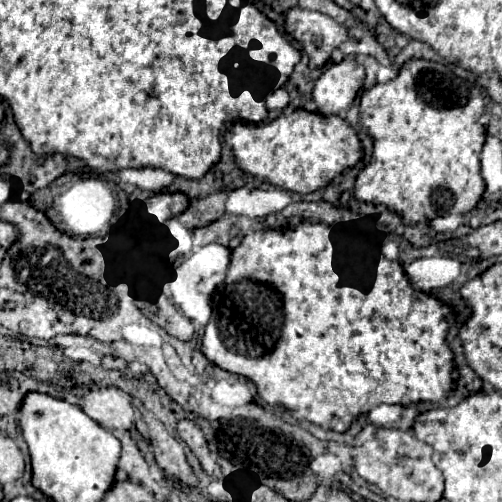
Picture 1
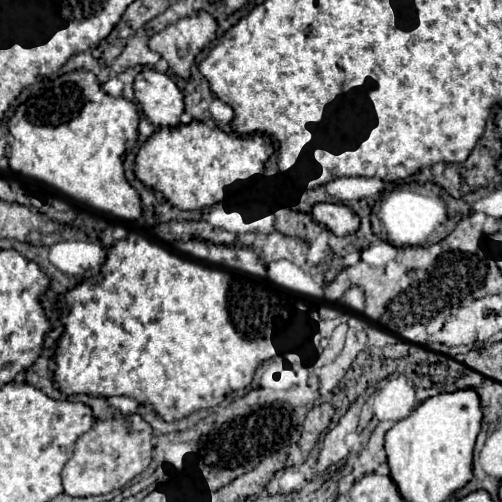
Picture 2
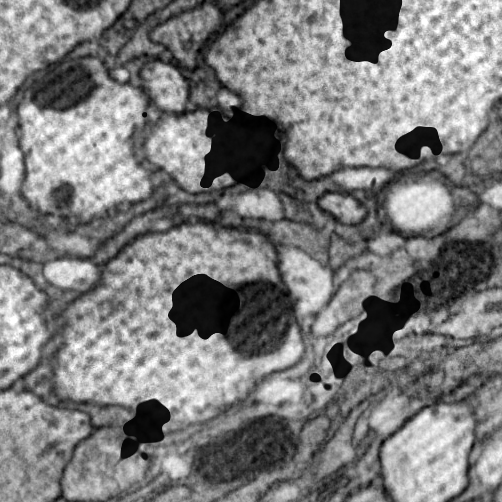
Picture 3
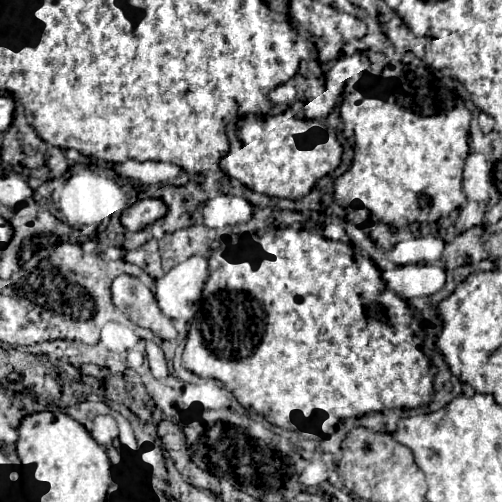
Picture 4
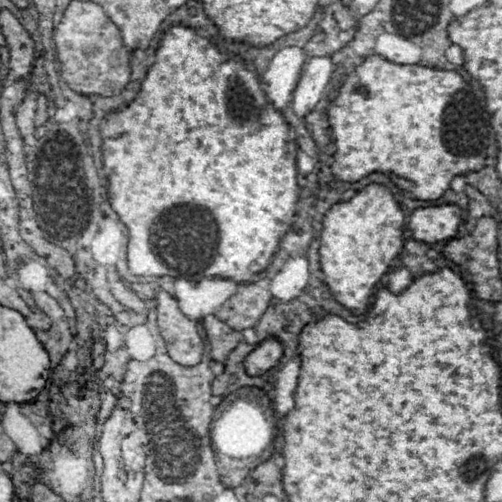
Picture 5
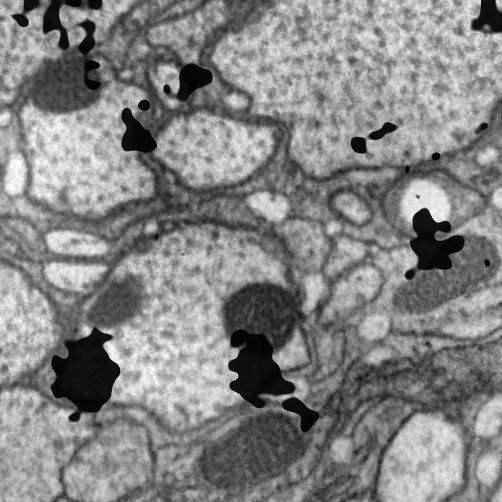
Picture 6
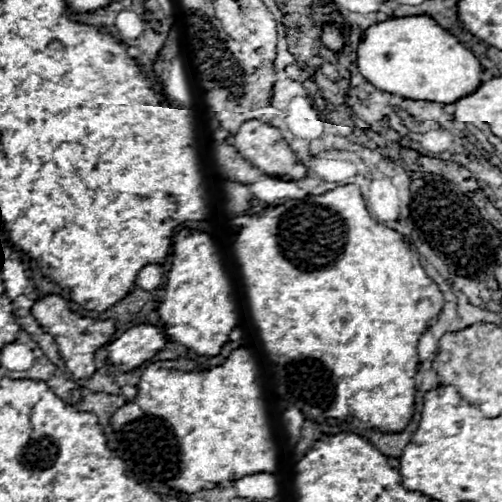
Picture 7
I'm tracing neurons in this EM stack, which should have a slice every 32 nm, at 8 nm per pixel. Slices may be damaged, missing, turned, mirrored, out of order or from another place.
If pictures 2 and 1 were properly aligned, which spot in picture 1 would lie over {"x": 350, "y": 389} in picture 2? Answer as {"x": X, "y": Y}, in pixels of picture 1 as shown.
{"x": 157, "y": 403}

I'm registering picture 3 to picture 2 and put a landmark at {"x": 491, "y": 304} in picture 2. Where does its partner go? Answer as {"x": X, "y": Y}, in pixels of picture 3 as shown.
{"x": 494, "y": 297}

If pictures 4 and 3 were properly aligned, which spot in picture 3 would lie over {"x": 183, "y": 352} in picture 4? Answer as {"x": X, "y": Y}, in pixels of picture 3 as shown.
{"x": 305, "y": 346}

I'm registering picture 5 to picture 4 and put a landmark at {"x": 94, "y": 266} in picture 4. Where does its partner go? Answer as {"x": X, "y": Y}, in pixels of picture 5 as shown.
{"x": 199, "y": 385}

